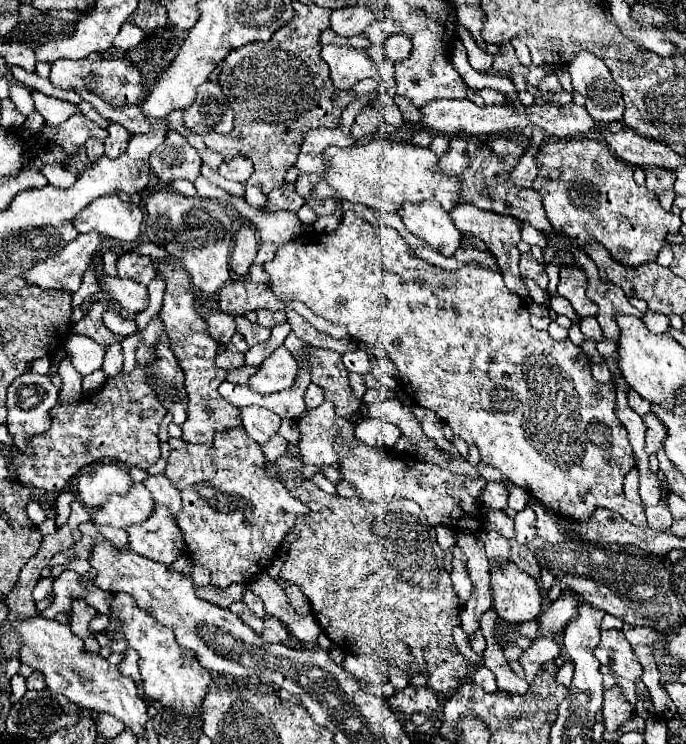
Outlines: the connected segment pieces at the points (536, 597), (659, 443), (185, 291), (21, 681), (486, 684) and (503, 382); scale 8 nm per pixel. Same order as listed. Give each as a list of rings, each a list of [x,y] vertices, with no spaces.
[[[491,562],[491,588],[493,610],[503,622],[523,624],[539,616],[543,606],[541,588],[514,562]]]
[[[651,412],[643,416],[643,422],[647,426],[647,430],[645,430],[645,450],[647,450],[647,454],[653,454],[653,452],[663,448],[663,442],[665,442],[665,436],[667,436],[667,428]]]
[[[171,258],[161,260],[161,262],[157,262],[157,276],[161,276],[165,280],[165,298],[163,298],[163,308],[159,312],[159,318],[165,324],[165,332],[169,336],[169,346],[171,346],[179,366],[185,372],[185,390],[189,396],[187,420],[181,424],[183,440],[191,442],[191,444],[211,446],[217,432],[221,432],[225,428],[241,426],[239,408],[231,406],[217,392],[217,386],[225,380],[225,370],[215,366],[215,352],[217,352],[219,344],[205,332],[205,320],[195,314],[195,308],[193,308],[195,292],[193,292],[189,274],[183,270],[183,266]]]
[[[15,674],[15,676],[11,678],[11,690],[13,690],[13,694],[11,694],[11,702],[17,702],[17,700],[27,692],[25,678],[23,678],[21,674]]]
[[[487,666],[475,668],[475,672],[471,674],[471,680],[473,680],[477,686],[481,686],[485,692],[495,692],[495,690],[497,690],[495,674],[493,674]]]
[[[351,210],[347,214],[343,214],[341,226],[333,234],[305,232],[305,234],[297,236],[295,240],[279,246],[275,258],[265,264],[265,270],[271,276],[269,288],[273,290],[273,294],[281,302],[285,302],[285,304],[293,302],[293,300],[303,302],[317,316],[321,316],[321,318],[325,318],[333,324],[345,326],[351,334],[351,338],[357,340],[359,348],[361,346],[365,349],[366,344],[366,347],[377,346],[377,348],[383,348],[399,370],[399,384],[403,384],[403,390],[407,392],[407,396],[411,396],[415,400],[415,404],[439,414],[441,420],[445,424],[449,424],[453,428],[453,432],[457,436],[461,436],[467,444],[477,444],[477,448],[481,452],[481,460],[485,464],[491,464],[491,466],[499,468],[513,484],[525,488],[533,498],[537,498],[549,510],[553,510],[555,514],[559,514],[563,518],[587,520],[593,514],[593,510],[601,506],[601,508],[607,508],[611,512],[621,514],[627,522],[631,522],[635,526],[647,526],[645,508],[639,506],[639,504],[629,502],[623,494],[623,478],[635,466],[635,458],[633,458],[631,444],[627,440],[627,430],[615,414],[615,408],[617,408],[617,404],[615,404],[615,394],[617,394],[615,384],[613,382],[607,382],[607,384],[597,382],[591,374],[591,358],[579,346],[571,344],[571,340],[557,342],[547,332],[541,332],[541,330],[533,328],[531,322],[529,322],[529,312],[527,312],[527,308],[523,308],[525,306],[523,300],[507,290],[501,272],[485,270],[485,268],[479,268],[479,266],[473,266],[473,264],[467,264],[467,266],[463,266],[455,272],[441,270],[441,268],[417,258],[395,228],[371,224],[371,222],[359,218]]]

